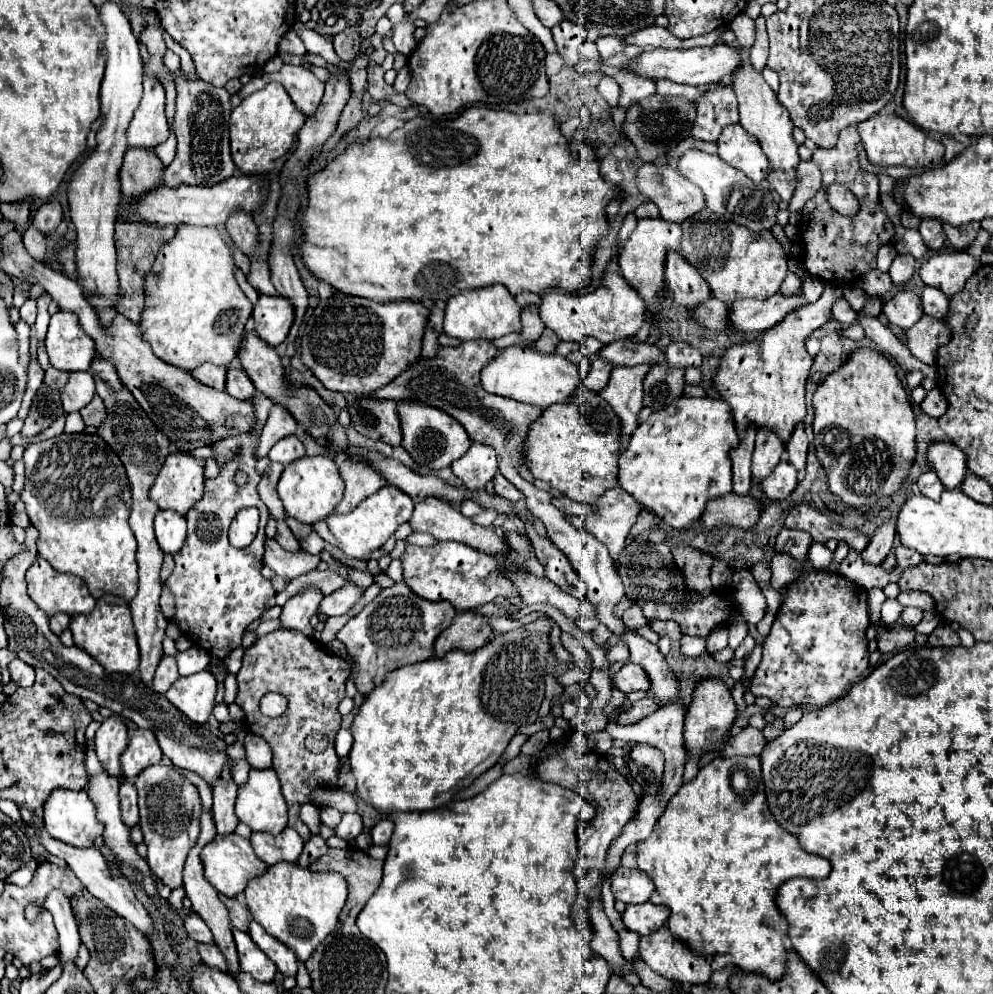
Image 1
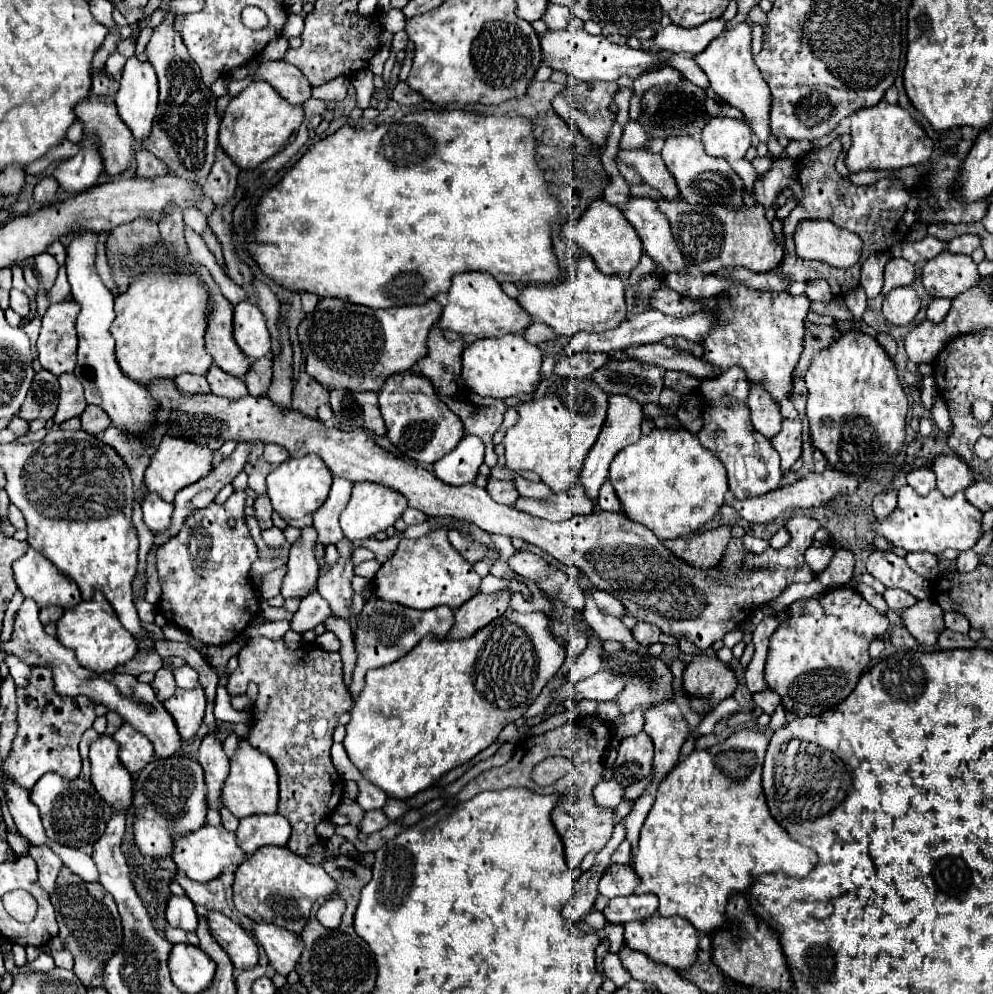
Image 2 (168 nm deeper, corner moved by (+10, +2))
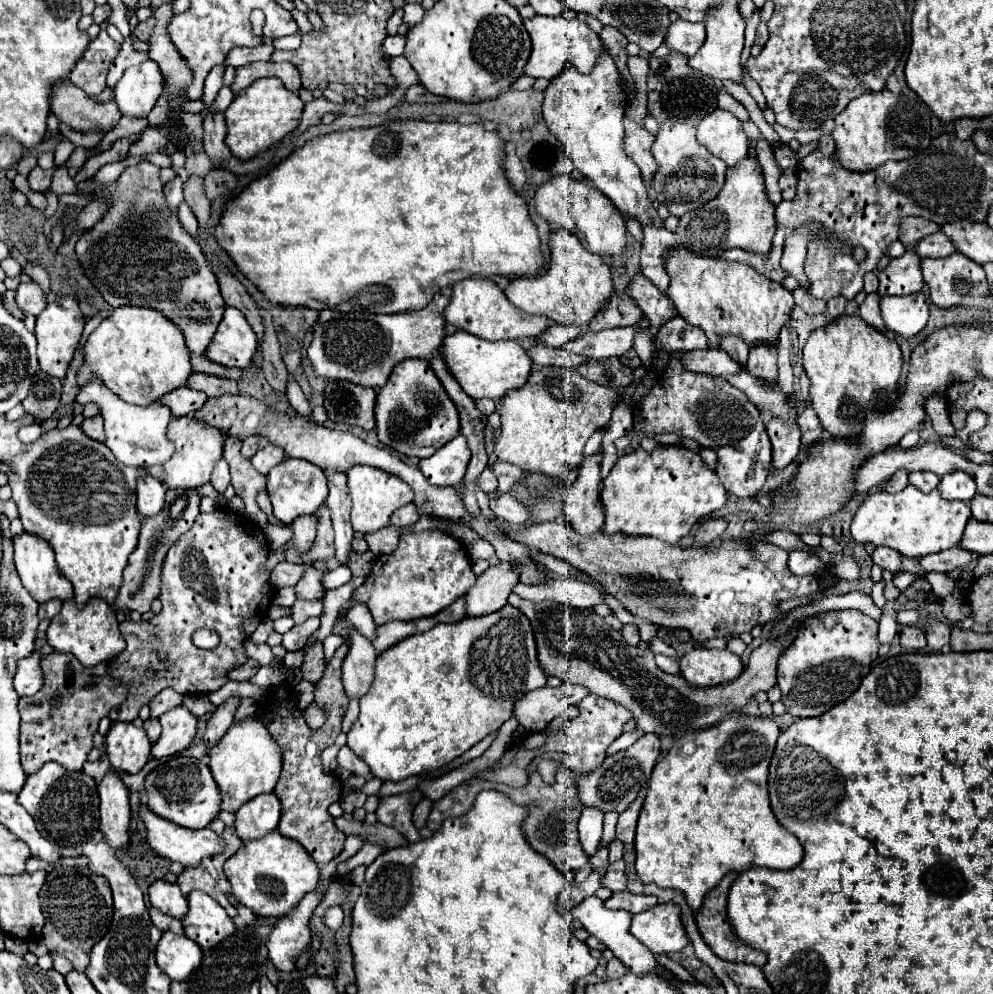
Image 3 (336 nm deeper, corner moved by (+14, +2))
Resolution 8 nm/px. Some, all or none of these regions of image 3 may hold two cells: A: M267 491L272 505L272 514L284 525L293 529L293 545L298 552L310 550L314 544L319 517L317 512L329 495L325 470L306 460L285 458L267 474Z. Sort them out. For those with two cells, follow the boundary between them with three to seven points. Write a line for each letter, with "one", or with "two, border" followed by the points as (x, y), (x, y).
A: two, border (316, 512), (300, 514), (289, 526)

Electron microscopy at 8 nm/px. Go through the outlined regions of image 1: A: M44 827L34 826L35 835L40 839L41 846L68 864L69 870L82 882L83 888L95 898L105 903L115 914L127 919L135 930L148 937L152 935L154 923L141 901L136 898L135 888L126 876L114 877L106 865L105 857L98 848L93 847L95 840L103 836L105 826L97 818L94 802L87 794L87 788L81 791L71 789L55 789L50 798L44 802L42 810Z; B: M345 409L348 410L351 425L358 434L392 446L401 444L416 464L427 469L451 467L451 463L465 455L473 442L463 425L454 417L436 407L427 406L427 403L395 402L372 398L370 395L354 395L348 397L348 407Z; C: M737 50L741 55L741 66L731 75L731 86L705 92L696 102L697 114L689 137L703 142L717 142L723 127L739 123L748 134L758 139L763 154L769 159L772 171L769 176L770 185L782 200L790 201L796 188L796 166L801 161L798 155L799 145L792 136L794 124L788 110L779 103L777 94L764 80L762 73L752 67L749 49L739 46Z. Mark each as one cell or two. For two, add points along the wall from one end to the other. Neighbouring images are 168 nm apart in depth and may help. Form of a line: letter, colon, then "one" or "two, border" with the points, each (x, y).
A: two, border (44, 827), (55, 838), (73, 846), (92, 846)
B: two, border (397, 402), (396, 412), (402, 432), (401, 443)
C: two, border (731, 86), (737, 102), (739, 122)

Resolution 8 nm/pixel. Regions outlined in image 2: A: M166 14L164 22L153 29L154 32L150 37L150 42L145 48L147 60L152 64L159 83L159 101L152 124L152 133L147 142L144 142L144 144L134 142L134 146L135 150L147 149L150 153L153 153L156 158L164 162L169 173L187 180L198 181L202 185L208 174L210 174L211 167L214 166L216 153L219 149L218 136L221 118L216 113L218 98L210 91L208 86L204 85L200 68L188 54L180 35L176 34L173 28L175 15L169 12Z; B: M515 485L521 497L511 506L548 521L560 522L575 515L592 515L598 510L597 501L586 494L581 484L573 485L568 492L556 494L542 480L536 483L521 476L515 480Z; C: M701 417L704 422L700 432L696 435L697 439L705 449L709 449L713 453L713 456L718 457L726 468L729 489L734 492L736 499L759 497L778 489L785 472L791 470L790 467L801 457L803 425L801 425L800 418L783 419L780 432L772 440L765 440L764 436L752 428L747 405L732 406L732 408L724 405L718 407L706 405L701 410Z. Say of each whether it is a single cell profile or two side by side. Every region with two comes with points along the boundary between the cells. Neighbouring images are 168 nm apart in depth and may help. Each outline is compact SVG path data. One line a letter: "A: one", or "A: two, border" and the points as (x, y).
A: one
B: two, border (555, 494), (540, 499), (528, 496), (521, 497)
C: two, border (771, 440), (772, 447), (780, 457), (780, 468), (784, 472)

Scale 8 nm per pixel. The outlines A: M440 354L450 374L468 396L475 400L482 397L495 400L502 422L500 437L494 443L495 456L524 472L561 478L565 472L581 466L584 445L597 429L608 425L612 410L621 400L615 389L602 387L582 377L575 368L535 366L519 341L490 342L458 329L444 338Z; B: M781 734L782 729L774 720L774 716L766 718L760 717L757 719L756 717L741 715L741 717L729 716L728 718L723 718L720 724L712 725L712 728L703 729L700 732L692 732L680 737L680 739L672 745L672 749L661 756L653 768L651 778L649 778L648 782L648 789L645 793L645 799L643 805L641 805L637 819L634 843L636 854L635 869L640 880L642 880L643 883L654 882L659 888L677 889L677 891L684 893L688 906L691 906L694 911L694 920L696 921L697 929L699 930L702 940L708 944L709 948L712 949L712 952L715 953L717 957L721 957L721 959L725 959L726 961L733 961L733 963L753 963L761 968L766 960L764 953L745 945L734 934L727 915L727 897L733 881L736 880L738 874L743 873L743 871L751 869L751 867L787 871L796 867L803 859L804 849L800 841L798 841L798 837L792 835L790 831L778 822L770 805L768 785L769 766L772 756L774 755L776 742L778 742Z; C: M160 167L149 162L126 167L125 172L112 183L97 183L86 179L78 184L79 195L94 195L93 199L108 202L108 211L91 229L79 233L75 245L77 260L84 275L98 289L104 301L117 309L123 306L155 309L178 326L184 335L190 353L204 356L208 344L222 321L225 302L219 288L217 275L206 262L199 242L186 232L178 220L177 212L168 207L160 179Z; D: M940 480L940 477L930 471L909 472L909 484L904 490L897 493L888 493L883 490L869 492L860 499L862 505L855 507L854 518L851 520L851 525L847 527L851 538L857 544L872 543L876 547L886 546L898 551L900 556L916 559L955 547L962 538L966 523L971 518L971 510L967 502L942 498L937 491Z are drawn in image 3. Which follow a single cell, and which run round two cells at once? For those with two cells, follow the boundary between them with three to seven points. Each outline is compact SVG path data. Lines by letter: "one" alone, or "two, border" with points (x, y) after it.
A: two, border (533, 364), (525, 383), (517, 388), (512, 388), (496, 402)
B: two, border (737, 874), (730, 870), (703, 897), (700, 906), (694, 911)
C: one
D: two, border (909, 484), (913, 484), (924, 493), (933, 488), (936, 489)

